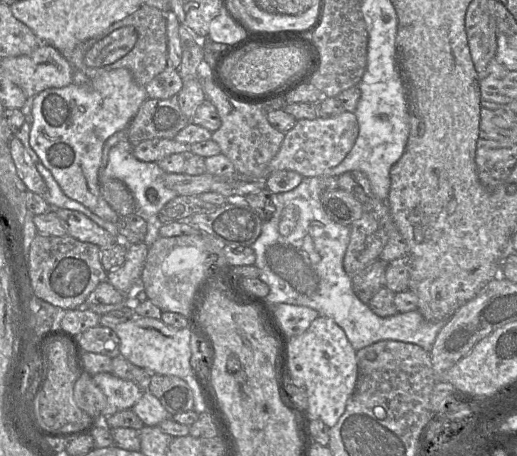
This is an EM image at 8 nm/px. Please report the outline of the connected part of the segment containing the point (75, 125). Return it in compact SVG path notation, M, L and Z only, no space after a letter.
M127 68L106 71L82 85L50 87L32 98L31 147L69 198L108 222L116 223L120 216L100 191L102 149L110 136L128 126L147 98L145 87L135 82Z

